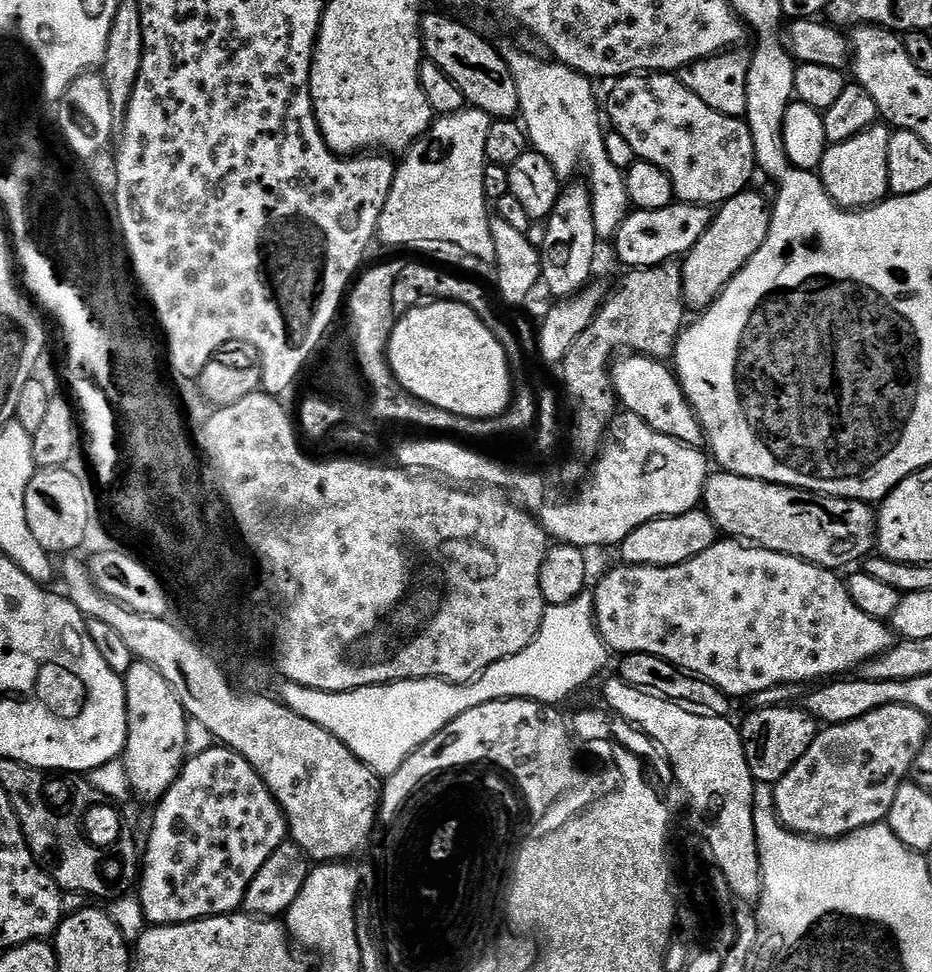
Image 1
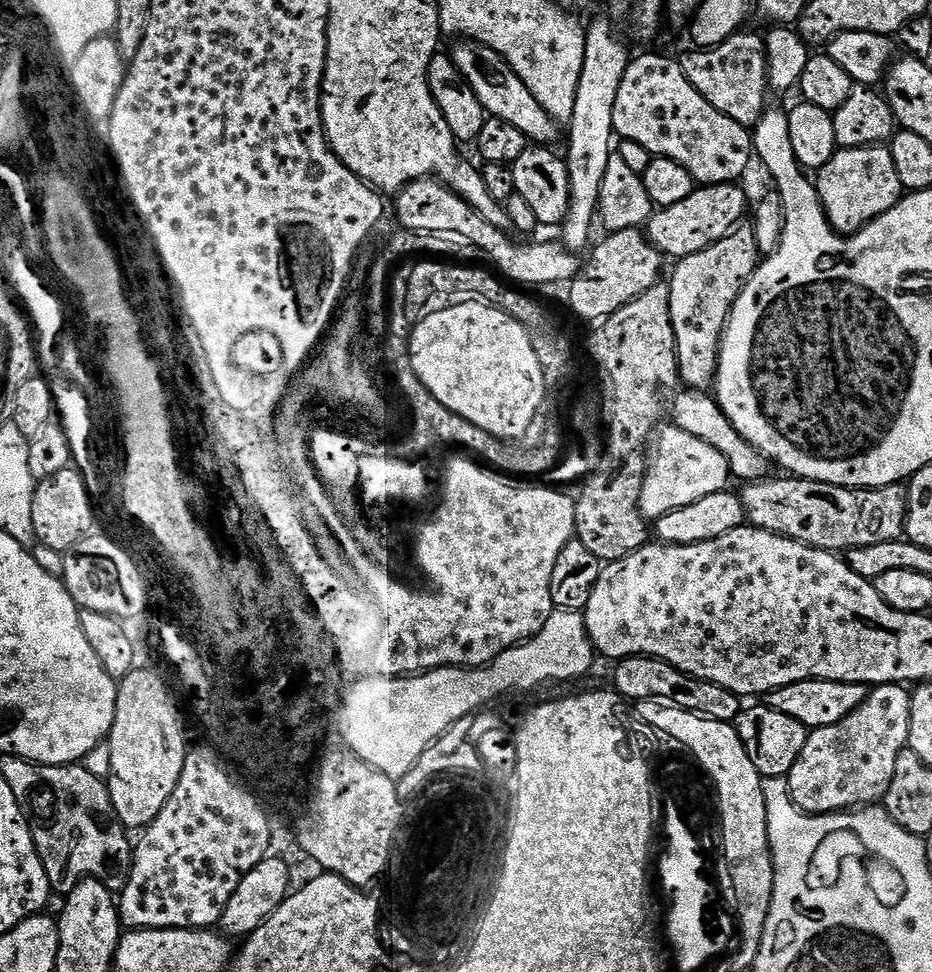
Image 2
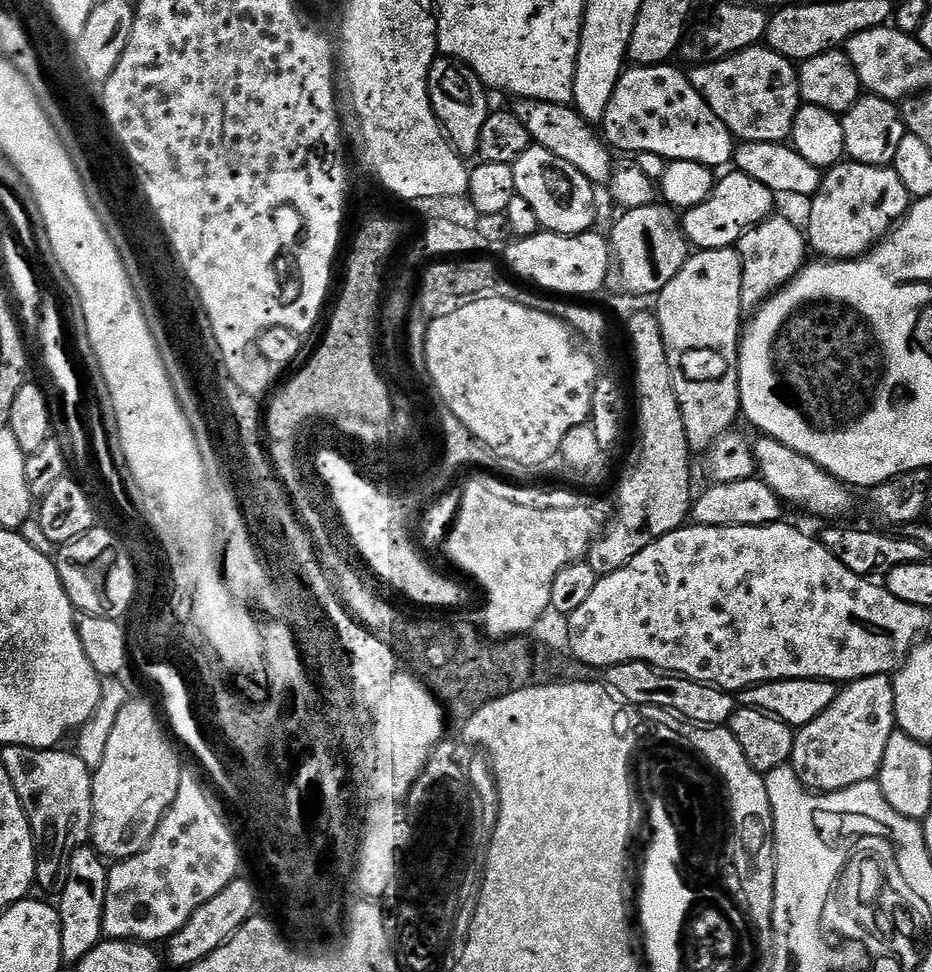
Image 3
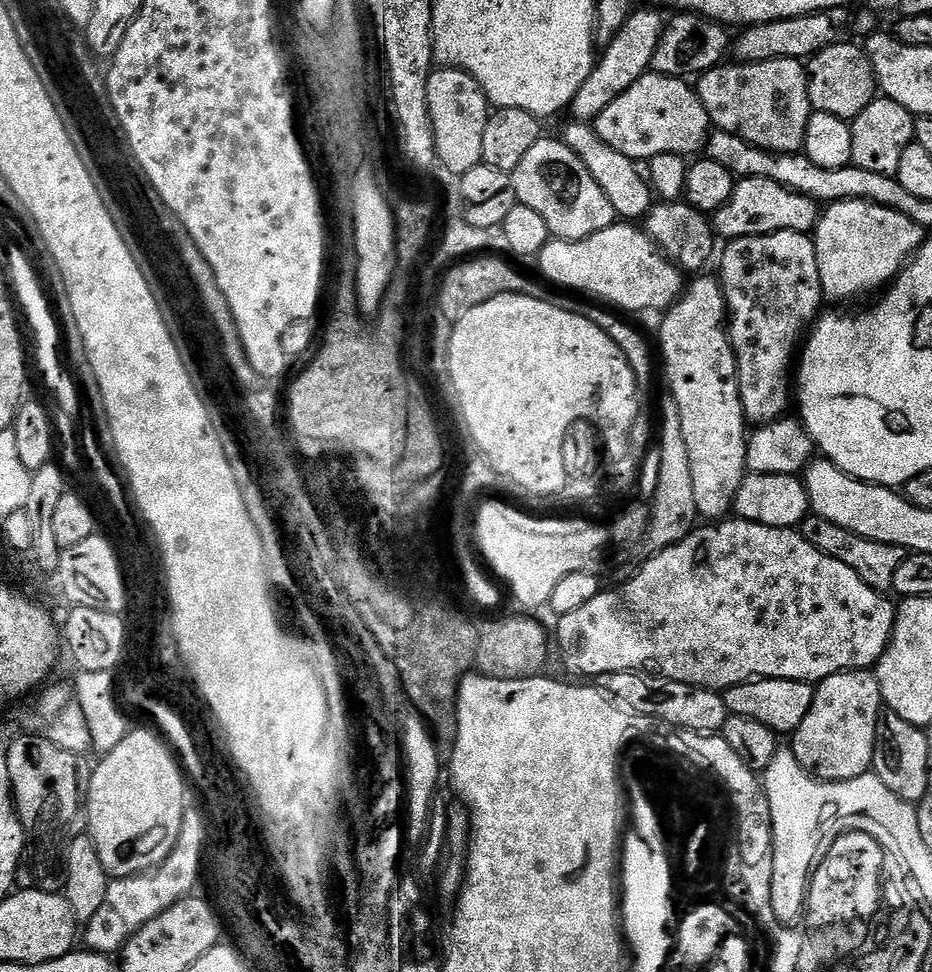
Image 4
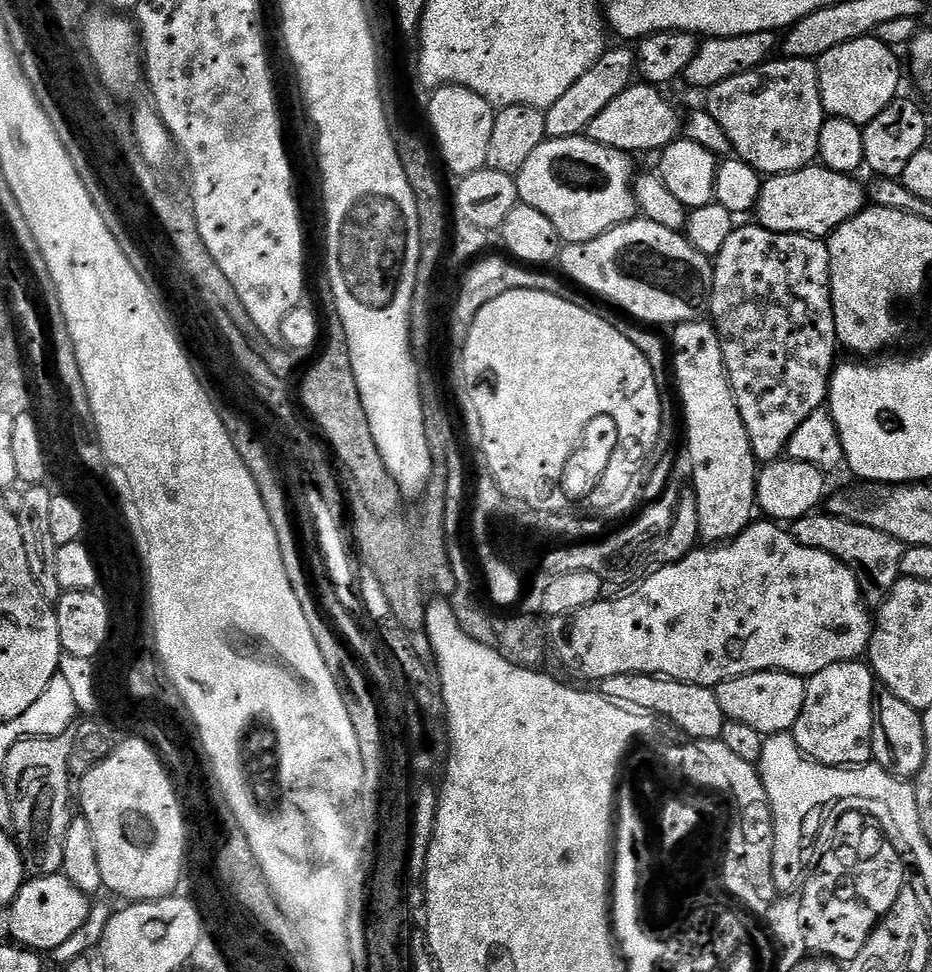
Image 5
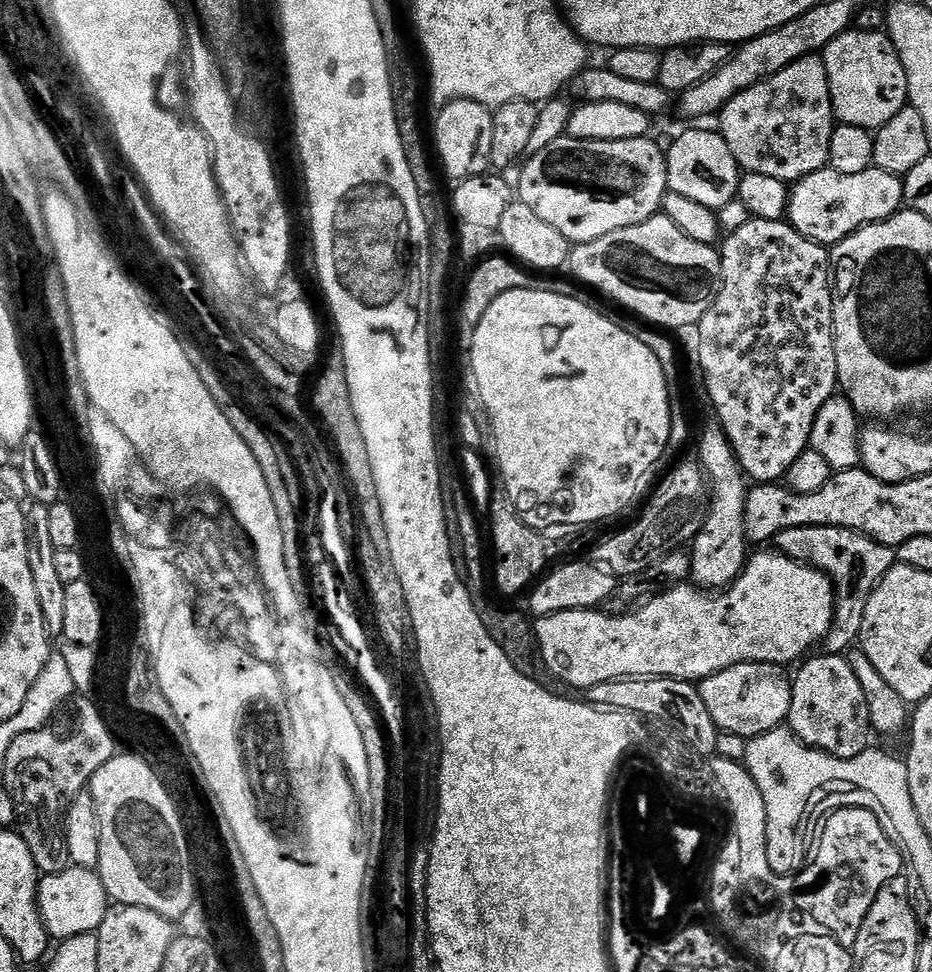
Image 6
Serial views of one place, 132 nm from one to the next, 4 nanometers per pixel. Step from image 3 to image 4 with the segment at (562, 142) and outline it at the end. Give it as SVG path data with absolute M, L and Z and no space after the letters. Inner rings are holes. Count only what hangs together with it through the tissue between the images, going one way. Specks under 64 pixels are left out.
M568 122L562 139L570 150L574 150L574 154L578 154L578 158L582 158L582 162L586 162L586 170L594 174L594 182L598 182L606 198L610 198L617 217L628 222L640 222L647 217L654 207L654 191L651 183L637 173L634 160L626 158L626 154L618 154L614 146L606 146L595 127L588 122Z

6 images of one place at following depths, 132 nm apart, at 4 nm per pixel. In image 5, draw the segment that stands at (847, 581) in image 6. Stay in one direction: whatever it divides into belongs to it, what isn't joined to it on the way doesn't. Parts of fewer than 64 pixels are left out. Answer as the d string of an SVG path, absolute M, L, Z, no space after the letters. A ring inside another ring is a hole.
M813 514L791 521L790 531L795 540L802 542L802 546L822 550L852 569L860 583L860 591L864 593L864 602L869 606L883 604L893 586L902 579L900 567L906 546L898 538L890 538L890 534L882 534L882 530L855 524L842 516Z

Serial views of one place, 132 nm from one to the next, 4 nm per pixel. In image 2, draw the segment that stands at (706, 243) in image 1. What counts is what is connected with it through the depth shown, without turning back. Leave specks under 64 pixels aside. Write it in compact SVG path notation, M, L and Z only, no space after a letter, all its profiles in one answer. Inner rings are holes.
M741 226L726 238L714 242L714 246L706 246L706 250L698 250L698 254L682 256L675 261L672 280L667 281L670 322L674 326L680 379L689 389L708 390L713 387L720 357L720 339L724 337L728 316L761 259L751 227Z

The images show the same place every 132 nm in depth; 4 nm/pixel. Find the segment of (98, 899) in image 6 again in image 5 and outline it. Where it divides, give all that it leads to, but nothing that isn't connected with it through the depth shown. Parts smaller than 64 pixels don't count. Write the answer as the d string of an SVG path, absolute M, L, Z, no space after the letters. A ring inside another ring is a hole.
M63 874L33 876L25 879L24 885L20 887L14 898L14 902L6 909L8 932L13 936L9 937L17 945L35 950L41 954L48 954L51 953L52 949L62 946L62 942L66 942L66 938L70 938L70 934L78 931L78 926L82 926L82 922L86 922L89 911L89 897L85 896L82 890L78 890L78 886L74 886L74 882L70 882Z

